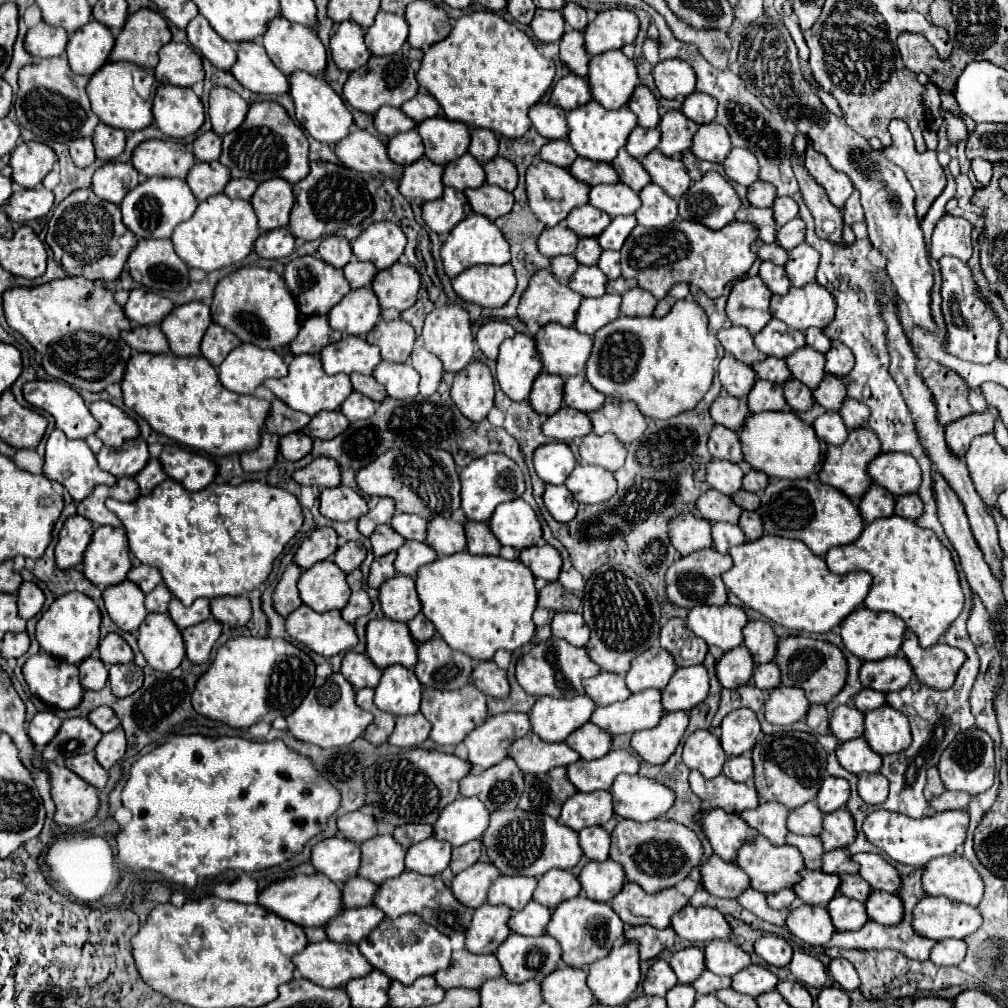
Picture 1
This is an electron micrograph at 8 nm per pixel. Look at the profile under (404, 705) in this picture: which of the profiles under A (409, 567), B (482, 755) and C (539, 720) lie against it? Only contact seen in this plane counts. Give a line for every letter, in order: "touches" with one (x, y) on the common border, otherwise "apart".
A: apart
B: apart
C: apart

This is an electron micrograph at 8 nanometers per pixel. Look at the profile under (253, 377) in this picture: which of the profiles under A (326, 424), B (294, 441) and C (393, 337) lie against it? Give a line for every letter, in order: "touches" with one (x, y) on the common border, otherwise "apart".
A: apart
B: apart
C: apart

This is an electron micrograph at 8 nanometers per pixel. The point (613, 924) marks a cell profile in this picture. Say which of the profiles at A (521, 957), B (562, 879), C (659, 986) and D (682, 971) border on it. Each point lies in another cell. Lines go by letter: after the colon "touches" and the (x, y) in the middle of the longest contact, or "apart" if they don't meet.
A: touches (558, 944)
B: touches (565, 900)
C: apart
D: apart

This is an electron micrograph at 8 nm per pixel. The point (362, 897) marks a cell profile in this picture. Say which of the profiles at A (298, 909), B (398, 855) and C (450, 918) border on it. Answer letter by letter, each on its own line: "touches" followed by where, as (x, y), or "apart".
A: touches (341, 898)
B: touches (367, 879)
C: touches (373, 894)

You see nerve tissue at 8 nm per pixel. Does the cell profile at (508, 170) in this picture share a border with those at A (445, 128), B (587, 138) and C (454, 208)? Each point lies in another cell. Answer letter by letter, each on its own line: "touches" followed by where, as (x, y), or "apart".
A: apart
B: apart
C: apart

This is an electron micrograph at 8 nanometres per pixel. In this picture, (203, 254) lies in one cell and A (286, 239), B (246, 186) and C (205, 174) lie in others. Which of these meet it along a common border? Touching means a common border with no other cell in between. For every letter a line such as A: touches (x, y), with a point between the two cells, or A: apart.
A: touches (255, 241)
B: touches (235, 198)
C: touches (210, 195)

